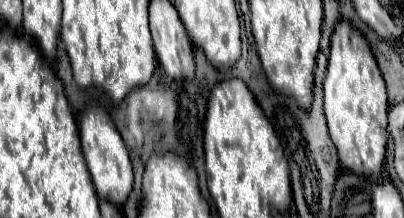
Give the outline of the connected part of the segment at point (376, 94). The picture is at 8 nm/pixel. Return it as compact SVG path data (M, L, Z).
M339 21L331 35L331 55L323 81L325 119L339 161L355 175L377 179L387 151L387 89L365 37L347 21Z

